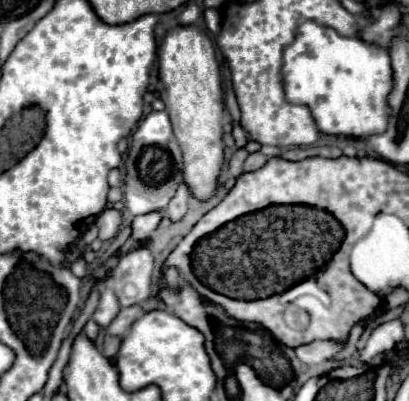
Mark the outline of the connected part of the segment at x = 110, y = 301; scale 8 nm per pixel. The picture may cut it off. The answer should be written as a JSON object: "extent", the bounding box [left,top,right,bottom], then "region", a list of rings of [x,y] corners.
{"extent":[93,287,121,329],"region":[[[105,287],[101,291],[101,297],[99,297],[99,305],[93,313],[93,321],[101,327],[101,329],[107,329],[111,325],[111,321],[117,317],[117,313],[121,311],[121,305],[117,301],[117,295],[113,293],[111,287]]]}

